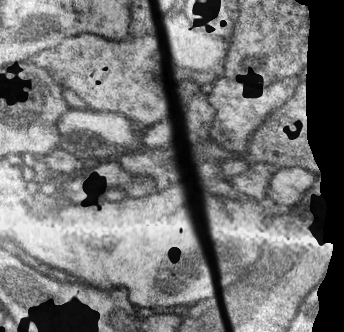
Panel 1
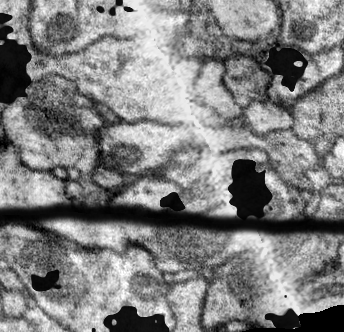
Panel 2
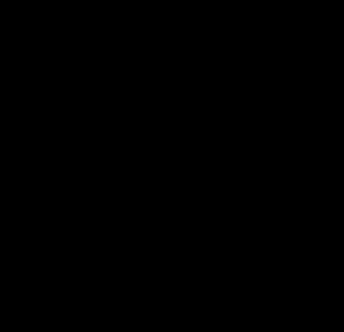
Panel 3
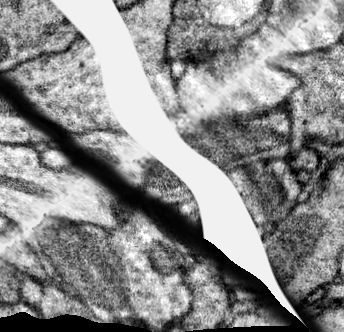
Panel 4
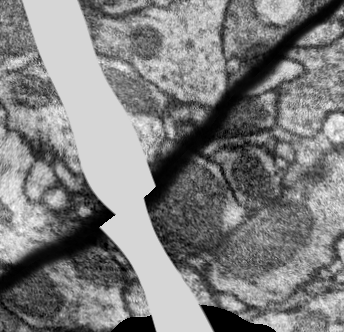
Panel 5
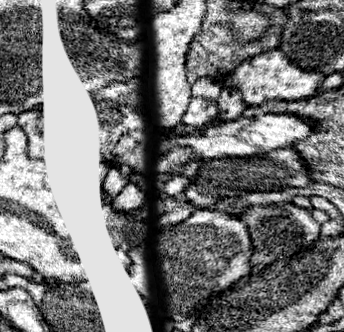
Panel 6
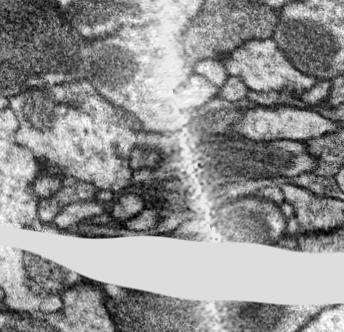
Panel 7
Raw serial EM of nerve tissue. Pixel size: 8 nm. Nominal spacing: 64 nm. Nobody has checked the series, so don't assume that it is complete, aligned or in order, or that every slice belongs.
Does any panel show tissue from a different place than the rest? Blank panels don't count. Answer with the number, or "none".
none

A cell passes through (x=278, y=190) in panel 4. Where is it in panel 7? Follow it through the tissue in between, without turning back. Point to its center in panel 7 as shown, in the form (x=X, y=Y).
(x=251, y=225)

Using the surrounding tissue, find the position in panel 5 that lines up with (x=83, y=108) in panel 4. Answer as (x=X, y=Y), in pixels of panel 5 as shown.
(x=182, y=71)

